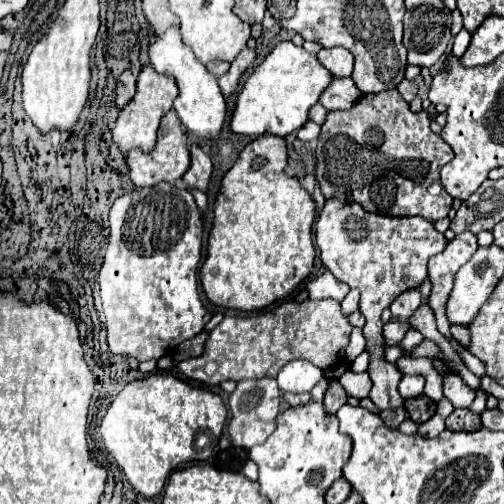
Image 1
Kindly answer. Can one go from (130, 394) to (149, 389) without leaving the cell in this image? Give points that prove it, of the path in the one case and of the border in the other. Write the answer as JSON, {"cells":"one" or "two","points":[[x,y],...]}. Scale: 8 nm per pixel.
{"cells":"one","points":[[140,392]]}

